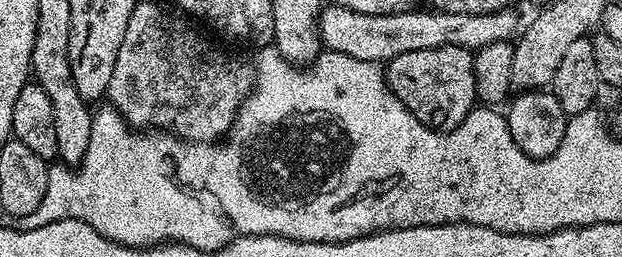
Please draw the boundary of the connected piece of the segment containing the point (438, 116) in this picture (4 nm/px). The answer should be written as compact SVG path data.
M445 45L424 51L408 51L408 55L396 55L385 66L386 81L400 99L400 103L420 123L439 131L455 129L464 123L466 116L476 108L476 71L471 50L455 45Z

